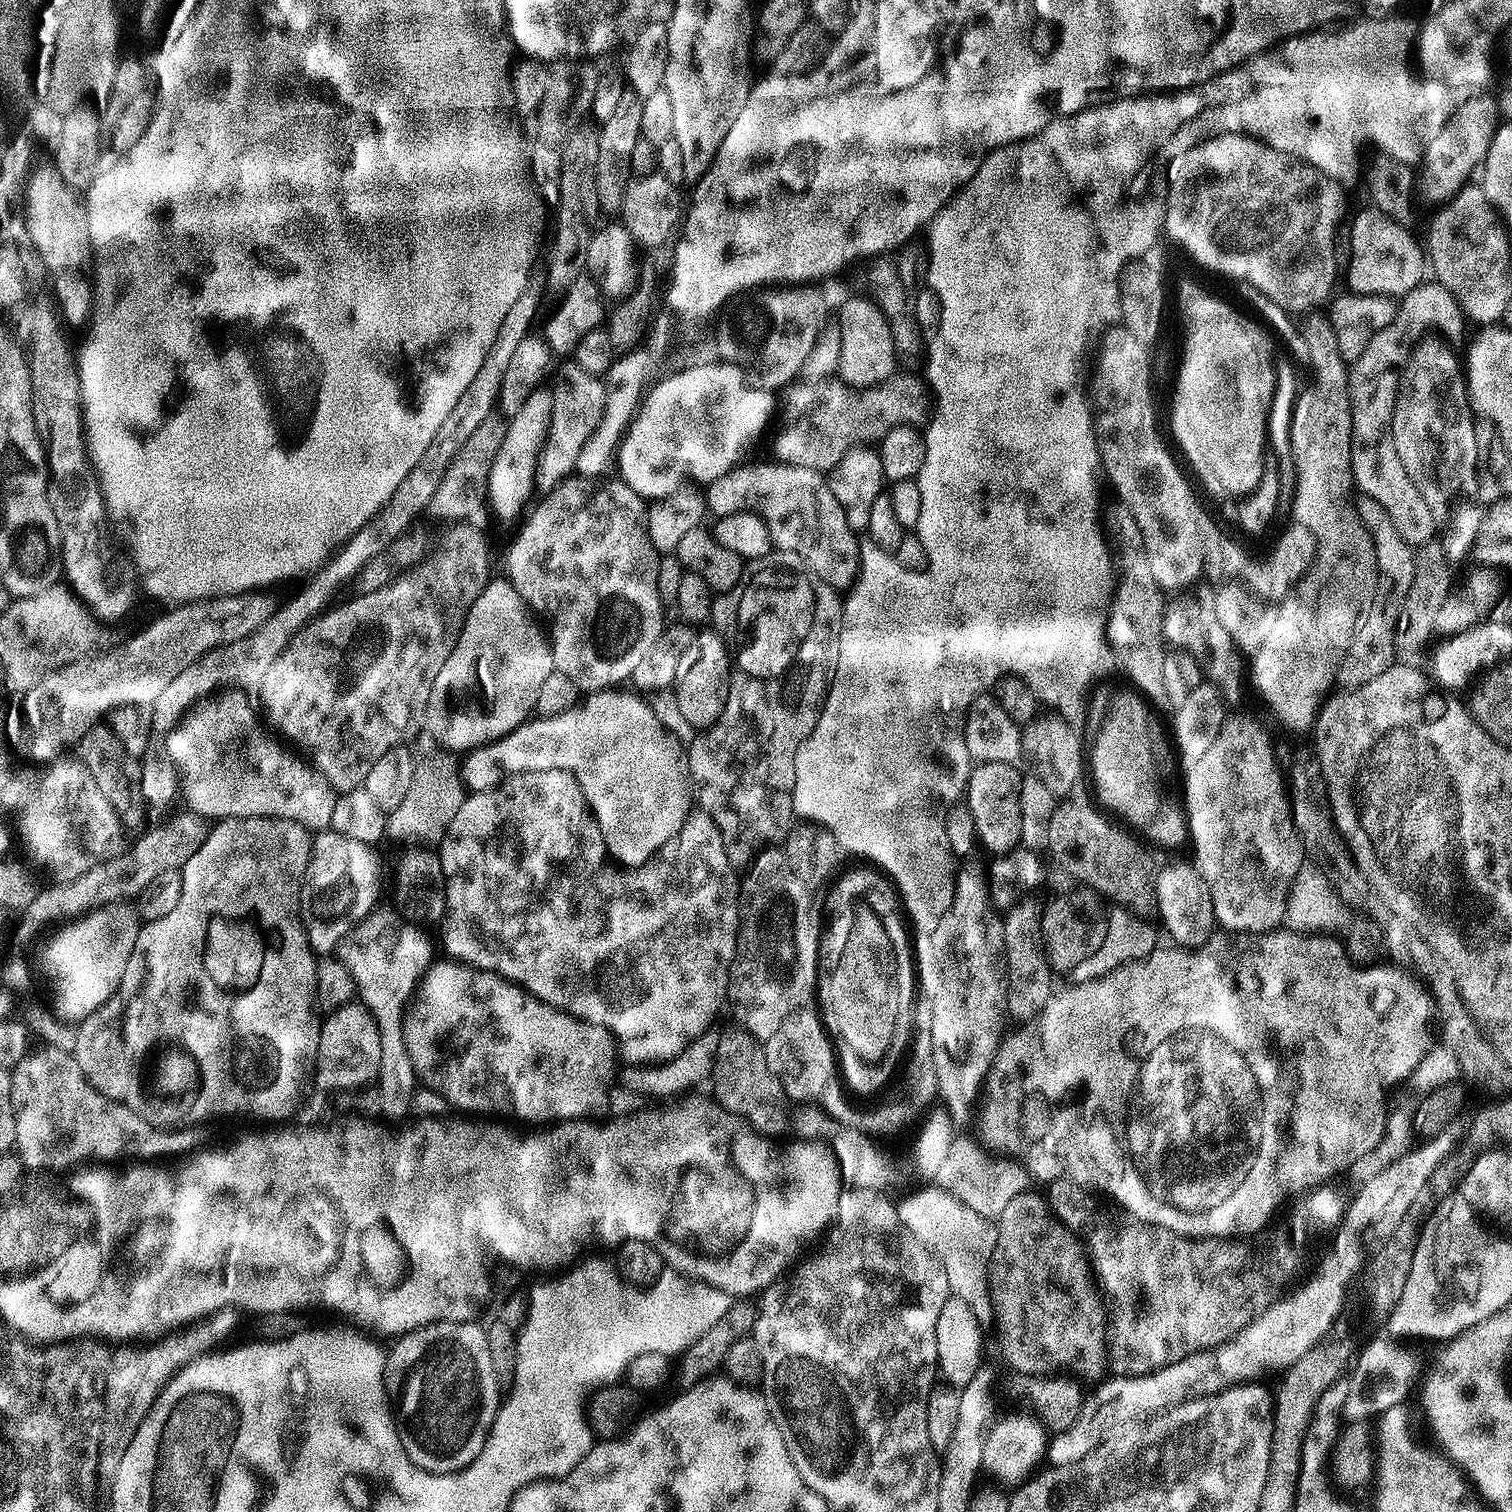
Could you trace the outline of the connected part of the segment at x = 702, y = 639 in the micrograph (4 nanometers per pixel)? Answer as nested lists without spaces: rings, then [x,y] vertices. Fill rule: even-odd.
[[[715,630],[697,631],[692,637],[690,646],[682,650],[674,685],[678,707],[686,721],[696,730],[708,728],[722,714],[724,700],[728,696],[729,675],[730,648],[724,637]]]

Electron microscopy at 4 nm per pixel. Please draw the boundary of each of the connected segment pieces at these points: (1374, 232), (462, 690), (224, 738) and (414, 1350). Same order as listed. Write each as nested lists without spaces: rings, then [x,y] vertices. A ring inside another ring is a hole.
[[[1375,210],[1360,212],[1352,220],[1352,229],[1346,232],[1350,254],[1346,271],[1347,287],[1358,294],[1374,294],[1403,298],[1421,283],[1426,272],[1426,256],[1412,241],[1408,228]]]
[[[507,582],[481,587],[480,596],[468,611],[464,620],[464,628],[456,640],[450,658],[446,658],[446,666],[438,670],[438,678],[434,678],[434,686],[428,699],[426,717],[427,735],[435,740],[441,749],[449,748],[452,752],[467,753],[482,744],[490,744],[500,740],[506,733],[512,732],[525,723],[533,715],[538,702],[538,690],[542,682],[554,670],[552,662],[552,645],[528,621],[529,609],[524,599],[512,589]]]
[[[238,699],[233,702],[233,708],[217,704],[185,715],[164,744],[168,751],[164,752],[178,773],[182,796],[188,799],[187,807],[199,816],[205,812],[280,812],[278,820],[291,820],[305,829],[327,829],[336,801],[333,789],[311,763],[303,764],[298,757],[291,756],[279,739],[267,740],[264,736],[256,736],[242,744],[243,759],[252,757],[256,772],[260,772],[260,776],[252,776],[252,780],[256,780],[256,796],[252,796],[252,800],[216,796],[220,788],[208,788],[208,776],[212,776],[212,772],[220,772],[220,748],[224,749],[224,744],[239,745],[256,720],[256,712],[252,708],[244,709]]]
[[[475,1323],[458,1324],[455,1326],[429,1326],[423,1330],[407,1333],[395,1341],[396,1349],[389,1351],[384,1365],[384,1393],[388,1395],[388,1406],[392,1409],[392,1421],[396,1423],[396,1433],[404,1452],[408,1455],[408,1461],[423,1472],[443,1474],[446,1472],[461,1472],[465,1466],[474,1459],[482,1450],[482,1446],[488,1437],[488,1431],[492,1429],[492,1423],[496,1417],[496,1410],[502,1403],[501,1389],[496,1386],[496,1375],[490,1362],[490,1350],[486,1332],[483,1327],[475,1328]]]

